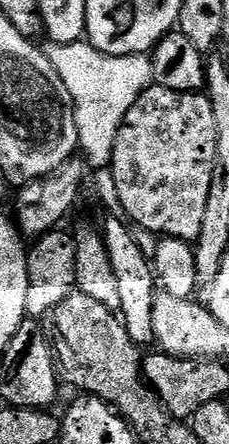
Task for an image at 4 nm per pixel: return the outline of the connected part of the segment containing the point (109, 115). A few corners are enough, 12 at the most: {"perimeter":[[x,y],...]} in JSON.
{"perimeter":[[87,41],[42,47],[72,98],[89,168],[112,162],[116,129],[153,86],[148,55]]}

